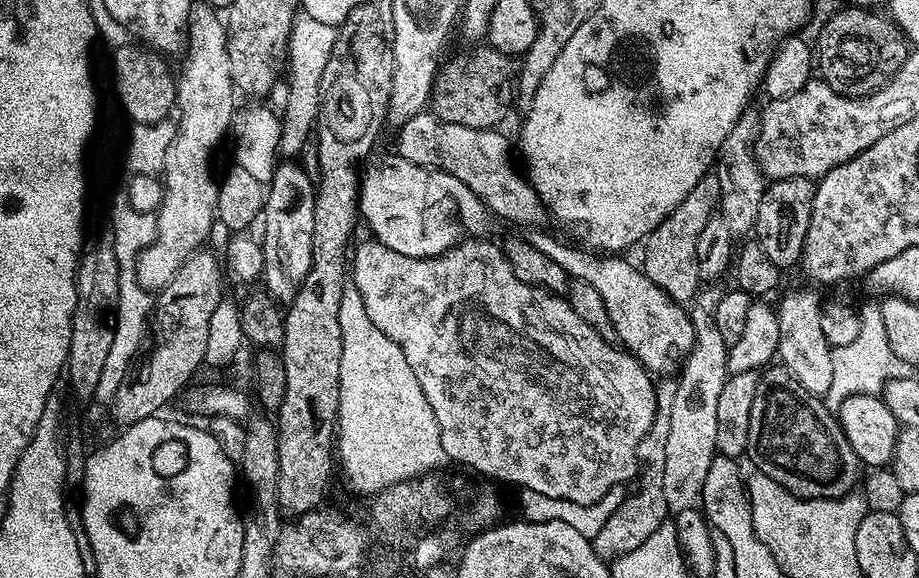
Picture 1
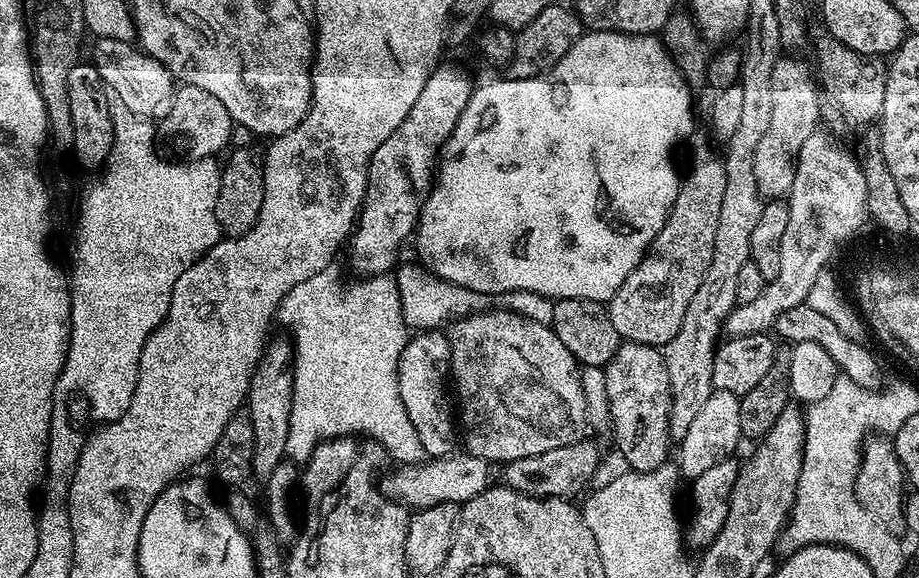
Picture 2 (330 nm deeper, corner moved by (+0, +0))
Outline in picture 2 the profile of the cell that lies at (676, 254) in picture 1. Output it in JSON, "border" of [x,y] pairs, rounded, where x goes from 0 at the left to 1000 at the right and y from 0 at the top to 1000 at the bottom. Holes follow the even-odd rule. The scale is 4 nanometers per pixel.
{"border":[[[775,263],[760,265],[749,299],[743,299],[738,343],[733,343],[733,356],[720,398],[686,481],[681,481],[681,488],[677,488],[665,519],[661,521],[664,557],[668,557],[668,571],[672,571],[676,590],[721,599],[730,592],[733,578],[738,578],[738,564],[742,564],[742,550],[746,550],[746,529],[751,529],[751,516],[755,516],[760,495],[764,495],[764,481],[773,460],[773,446],[777,439],[777,405],[781,405],[781,370],[786,370],[786,341],[789,337],[790,294],[787,275]]]}

